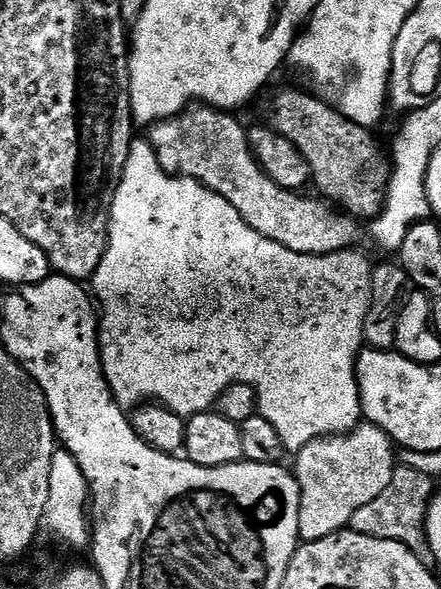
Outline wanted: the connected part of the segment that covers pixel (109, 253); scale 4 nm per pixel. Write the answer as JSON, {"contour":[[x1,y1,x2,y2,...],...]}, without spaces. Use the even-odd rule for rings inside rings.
{"contour":[[148,140,134,141,129,148,129,159,121,182,113,197,113,207,109,217,109,247,105,249,103,260,91,279,91,290,99,307,99,345,101,348,101,370,109,385,113,398,123,408,136,408,156,399,171,412,188,420,194,414,212,411,217,398,229,386,242,382,257,392,257,409,261,415,279,432,286,451,296,452,311,444,317,438,331,438,334,434,347,434,359,425,359,395,357,392,357,356,363,349,361,322,369,307,369,293,373,287,374,263,369,262,361,248,335,252,334,254,300,254,267,240,255,228,251,228,215,192,211,192,194,178,168,174,159,164]]}

